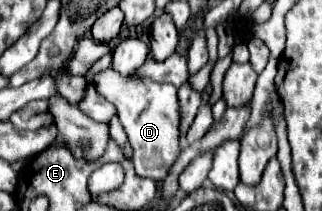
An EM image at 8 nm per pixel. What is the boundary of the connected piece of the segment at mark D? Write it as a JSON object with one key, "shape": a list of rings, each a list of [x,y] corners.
{"shape":[[[106,69],[94,75],[98,91],[116,107],[118,117],[128,135],[132,147],[132,163],[138,175],[156,181],[166,179],[170,167],[176,163],[180,147],[180,103],[176,97],[176,87],[168,83],[154,83],[150,79],[130,79],[118,75],[114,69]]]}

